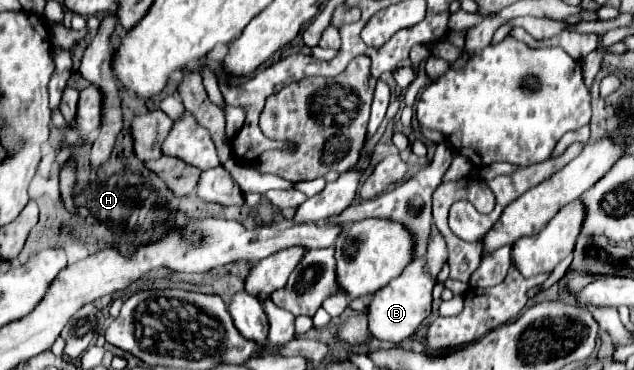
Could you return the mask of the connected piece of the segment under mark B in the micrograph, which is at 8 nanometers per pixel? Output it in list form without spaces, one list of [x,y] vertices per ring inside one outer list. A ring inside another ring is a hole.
[[[438,234],[438,236],[430,238],[428,254],[422,260],[408,264],[400,276],[390,280],[390,284],[386,284],[386,288],[378,290],[372,296],[370,306],[368,306],[368,330],[370,330],[370,334],[376,336],[378,340],[388,340],[394,344],[410,338],[416,332],[416,328],[420,326],[420,322],[430,314],[434,278],[438,276],[444,262],[446,262],[446,242]]]

